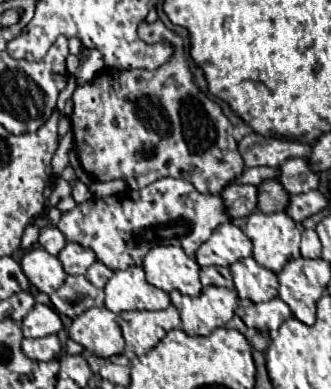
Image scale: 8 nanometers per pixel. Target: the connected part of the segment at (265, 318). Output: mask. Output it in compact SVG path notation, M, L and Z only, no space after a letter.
M278 297L258 304L250 300L240 300L238 306L245 310L242 319L245 325L259 331L277 330L290 318L289 306Z

